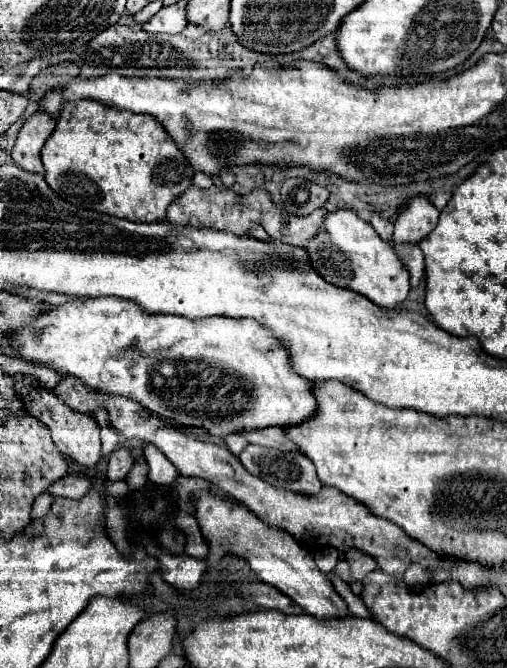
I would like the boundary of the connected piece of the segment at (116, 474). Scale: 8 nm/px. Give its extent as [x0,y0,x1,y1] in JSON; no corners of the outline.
[106,446,134,480]

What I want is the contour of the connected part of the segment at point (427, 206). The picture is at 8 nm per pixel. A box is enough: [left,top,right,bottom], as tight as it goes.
[394,196,440,242]

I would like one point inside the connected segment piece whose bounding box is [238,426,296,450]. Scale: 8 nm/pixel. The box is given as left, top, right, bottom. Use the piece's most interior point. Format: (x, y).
(271, 436)

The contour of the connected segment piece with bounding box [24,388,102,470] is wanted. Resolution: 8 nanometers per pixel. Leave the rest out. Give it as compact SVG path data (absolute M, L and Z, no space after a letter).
M48 388L32 390L24 400L24 404L26 404L26 410L30 410L30 414L34 414L40 422L44 422L50 428L52 440L58 446L58 450L62 450L62 454L78 462L84 470L92 470L96 466L96 462L102 456L102 442L100 442L100 426L92 416L72 410L58 394L54 394Z

